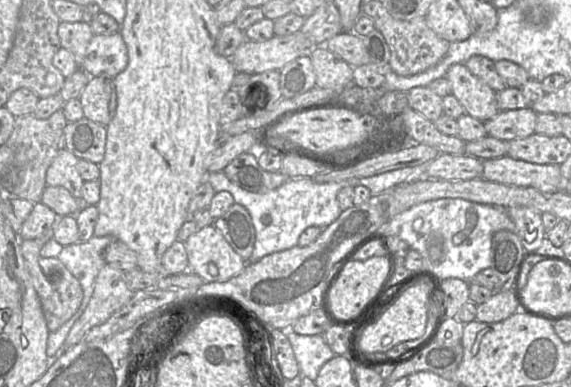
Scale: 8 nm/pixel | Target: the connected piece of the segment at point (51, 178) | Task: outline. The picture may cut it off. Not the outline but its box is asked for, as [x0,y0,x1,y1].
[46,148,83,201]

